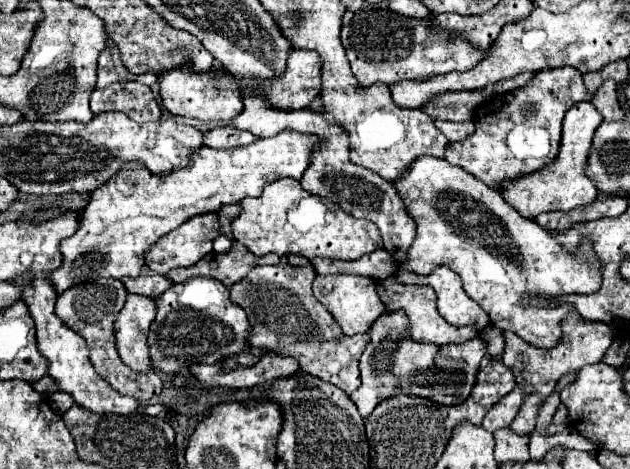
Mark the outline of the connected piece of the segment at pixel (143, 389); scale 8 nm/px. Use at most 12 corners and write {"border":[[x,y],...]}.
{"border":[[100,278],[58,296],[56,316],[86,340],[114,390],[148,402],[156,372],[134,372],[116,350],[114,318],[128,292]]}

